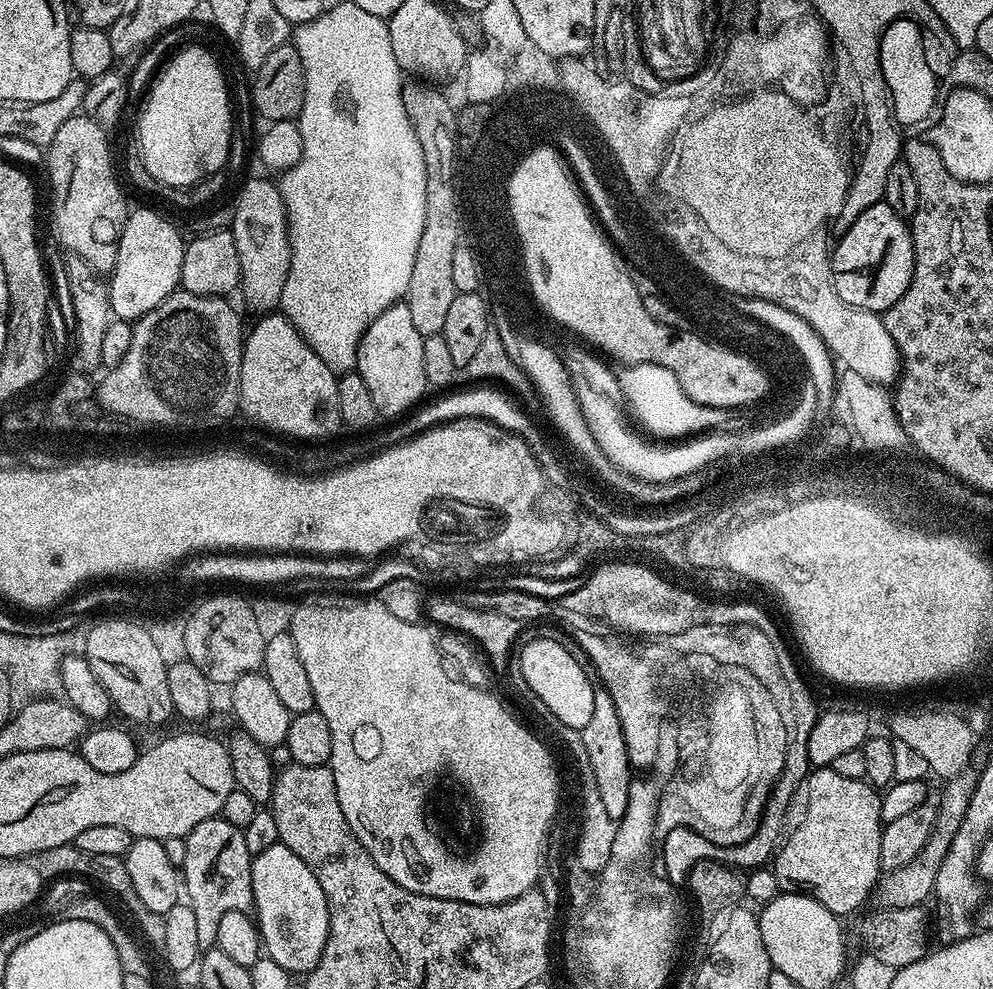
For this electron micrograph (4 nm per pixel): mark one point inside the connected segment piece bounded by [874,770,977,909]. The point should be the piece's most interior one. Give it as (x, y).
(900, 887)

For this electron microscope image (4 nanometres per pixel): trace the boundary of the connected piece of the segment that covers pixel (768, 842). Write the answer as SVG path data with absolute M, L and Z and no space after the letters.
M796 696L796 736L792 736L792 748L786 748L786 762L784 763L784 773L780 779L772 786L772 793L768 796L768 801L764 807L764 813L760 819L760 828L753 834L750 847L741 846L739 848L727 848L718 846L706 838L702 838L692 828L683 826L672 826L665 834L665 846L663 848L665 858L665 874L673 884L683 884L688 879L688 871L703 860L717 860L723 864L733 865L741 870L751 870L767 865L775 857L789 827L788 811L790 802L802 786L802 782L808 774L804 770L804 736L810 736L808 728L814 730L812 723L812 708L818 704L817 697Z

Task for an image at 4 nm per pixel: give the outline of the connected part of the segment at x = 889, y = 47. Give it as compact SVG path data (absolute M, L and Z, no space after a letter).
M896 12L895 15L896 19L884 29L880 38L879 62L883 71L884 84L888 88L893 119L897 125L906 128L906 126L914 126L926 119L936 100L936 80L926 60L924 39L928 42L943 42L944 44L951 43L952 40L949 31L946 30L946 26L942 22L940 28L925 28L924 20L920 20L920 16L912 16L912 12Z

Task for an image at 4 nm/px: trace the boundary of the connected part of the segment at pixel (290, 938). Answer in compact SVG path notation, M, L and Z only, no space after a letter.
M284 844L270 846L270 850L262 850L262 854L252 857L252 889L254 890L254 919L260 929L263 951L284 972L311 972L322 958L322 950L328 941L330 930L330 914L326 894L322 894L322 886L318 886L318 878L314 878L314 870L294 854Z

